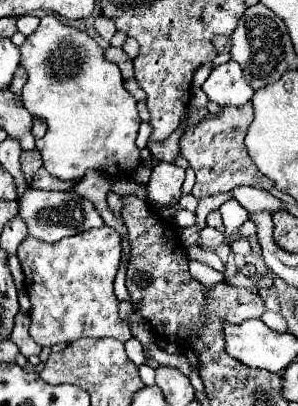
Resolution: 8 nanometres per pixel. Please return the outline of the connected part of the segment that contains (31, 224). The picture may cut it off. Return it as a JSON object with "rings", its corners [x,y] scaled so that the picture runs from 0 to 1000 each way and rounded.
{"rings":[[[94,466],[60,495],[60,520],[94,554],[94,579],[121,584],[134,594],[154,594],[154,599],[181,599],[181,594],[201,594],[208,584],[329,564],[349,554],[342,534],[315,515],[315,505],[295,490],[275,490],[268,480],[255,480],[248,470],[201,475],[201,470]]]}

